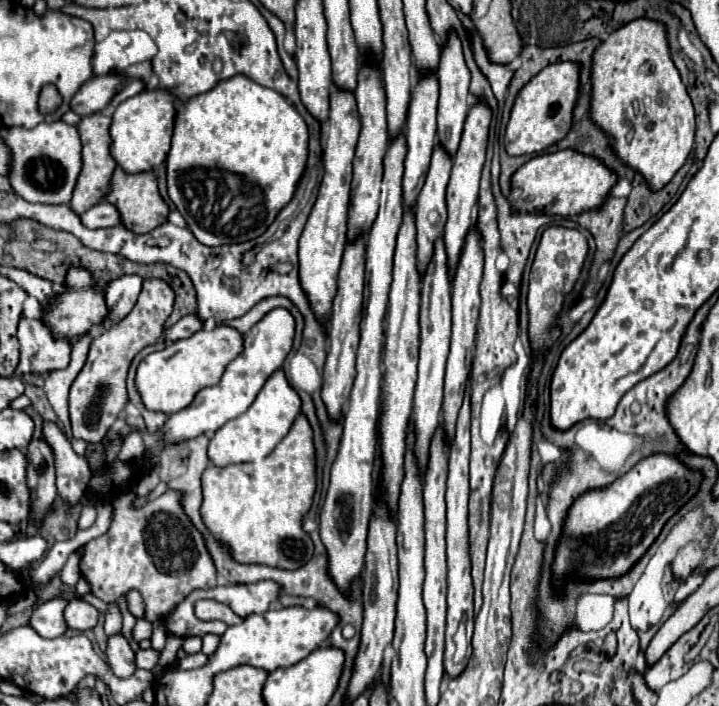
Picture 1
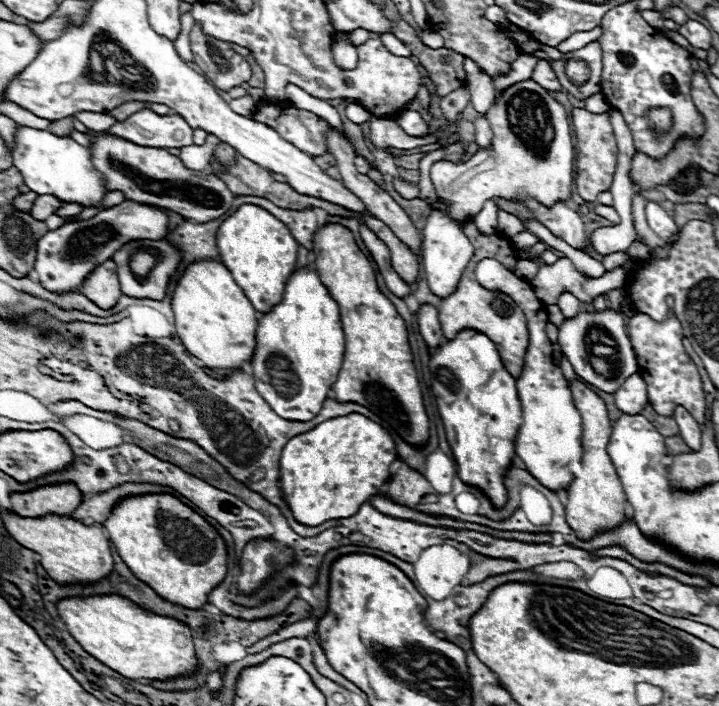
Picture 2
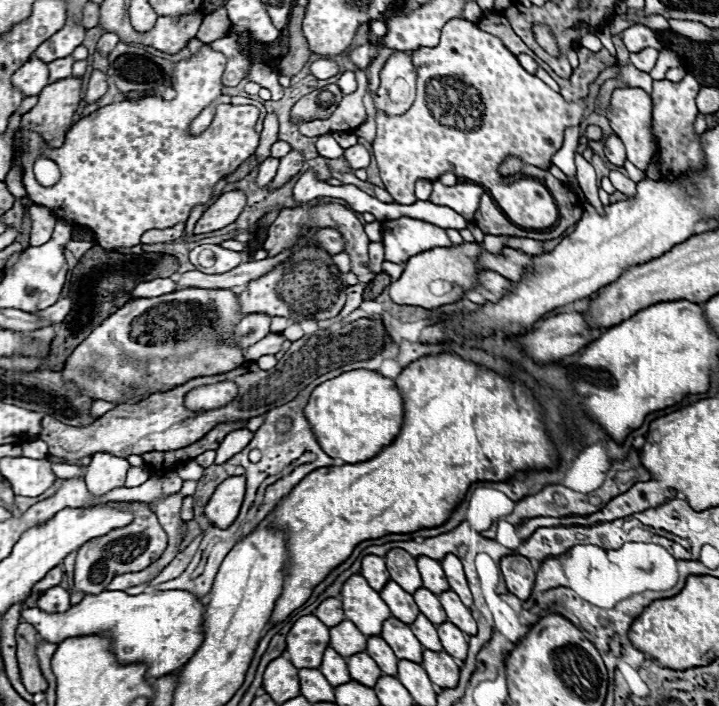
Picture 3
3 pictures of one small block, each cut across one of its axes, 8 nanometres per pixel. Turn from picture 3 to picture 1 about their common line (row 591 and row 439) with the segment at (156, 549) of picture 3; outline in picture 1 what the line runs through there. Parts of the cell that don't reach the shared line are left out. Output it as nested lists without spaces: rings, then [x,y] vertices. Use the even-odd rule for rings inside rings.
[[[160,278],[144,280],[134,310],[124,320],[92,340],[88,360],[70,388],[70,422],[76,440],[84,440],[86,444],[98,444],[106,438],[108,430],[114,426],[120,412],[128,404],[126,376],[130,362],[144,346],[154,344],[164,334],[164,322],[168,320],[172,306],[174,290],[168,282]]]

